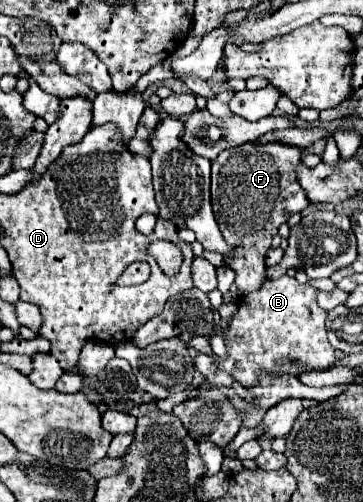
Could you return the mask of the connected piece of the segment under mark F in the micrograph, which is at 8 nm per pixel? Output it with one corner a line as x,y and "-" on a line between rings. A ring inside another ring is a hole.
269,142
265,146
235,146
223,150
217,160
213,160
211,202
225,240
233,244
233,256
225,256
225,262
237,274
235,284
239,288
239,296
261,288
265,282
265,254
271,248
271,238
291,214
309,206
305,192
301,192
297,178
293,176
299,162
301,150
279,142

